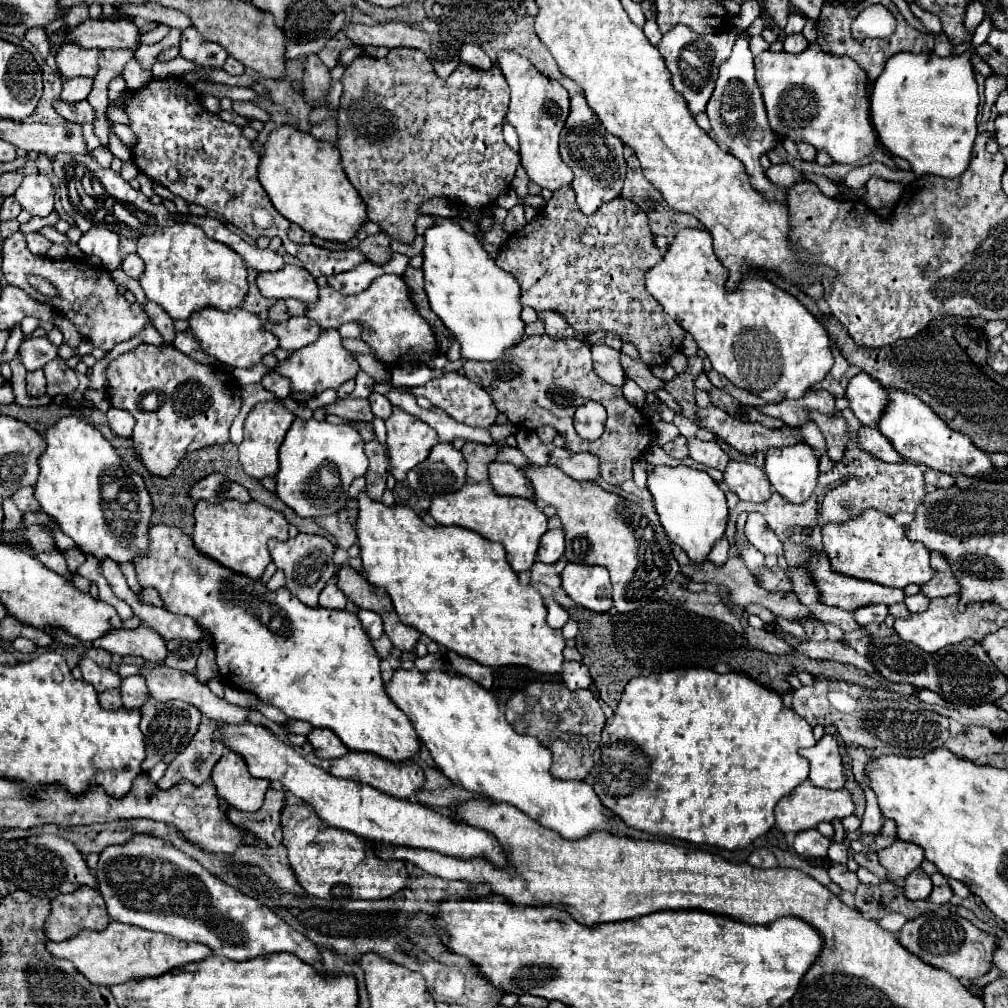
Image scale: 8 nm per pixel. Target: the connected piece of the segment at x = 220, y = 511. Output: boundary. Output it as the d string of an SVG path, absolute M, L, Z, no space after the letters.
M224 501L220 505L210 505L210 503L196 503L194 509L194 533L192 541L196 549L218 561L220 565L246 575L250 579L260 579L268 563L272 561L268 553L268 539L278 539L286 541L288 539L288 521L284 519L282 513L264 507L258 501L250 503L240 503L240 501Z

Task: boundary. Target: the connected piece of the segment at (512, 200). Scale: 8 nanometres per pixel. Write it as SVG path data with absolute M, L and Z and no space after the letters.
M508 189L506 193L502 193L498 199L496 199L496 205L510 211L514 205L516 205L516 193L512 189Z

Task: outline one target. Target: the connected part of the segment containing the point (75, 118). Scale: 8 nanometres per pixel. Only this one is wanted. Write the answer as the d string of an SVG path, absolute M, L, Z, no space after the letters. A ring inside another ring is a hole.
M54 101L54 109L56 113L66 119L66 121L72 121L72 123L84 123L84 121L94 121L94 109L90 107L88 101L82 101L82 103L76 103L76 105L70 105L70 103L64 103L64 101Z

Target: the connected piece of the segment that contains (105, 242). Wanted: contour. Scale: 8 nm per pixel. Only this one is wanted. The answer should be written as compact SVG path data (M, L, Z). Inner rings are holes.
M92 227L90 231L86 231L78 241L78 247L86 255L96 255L108 271L118 269L122 263L122 259L118 257L118 235L104 227Z

